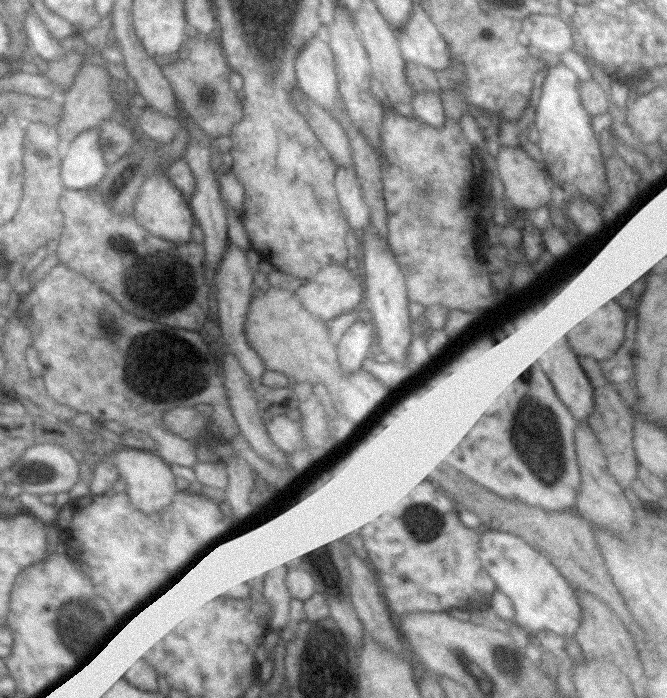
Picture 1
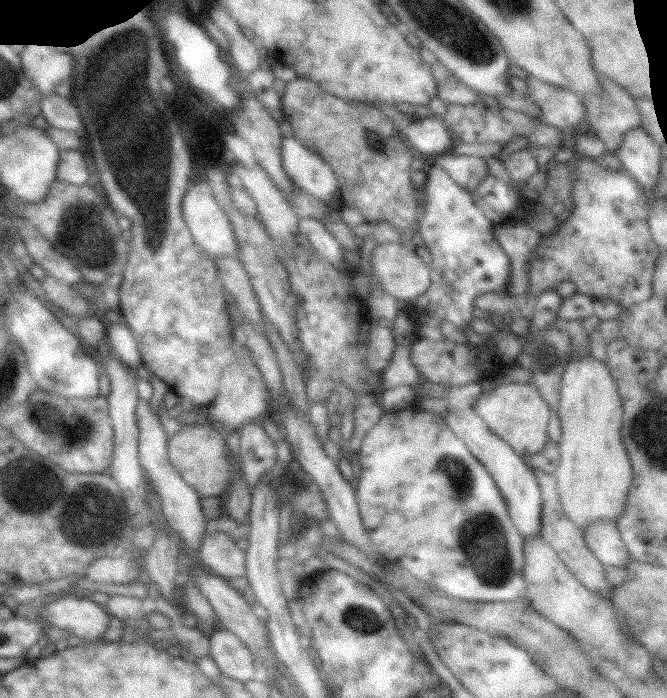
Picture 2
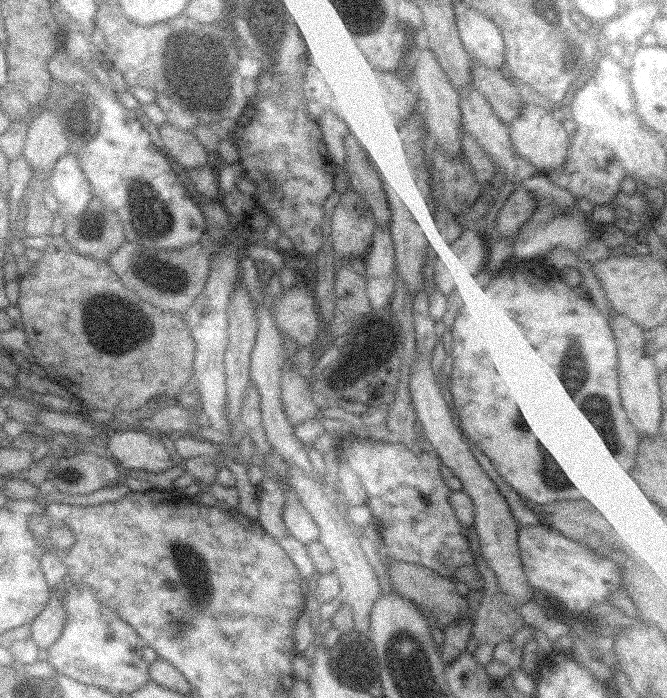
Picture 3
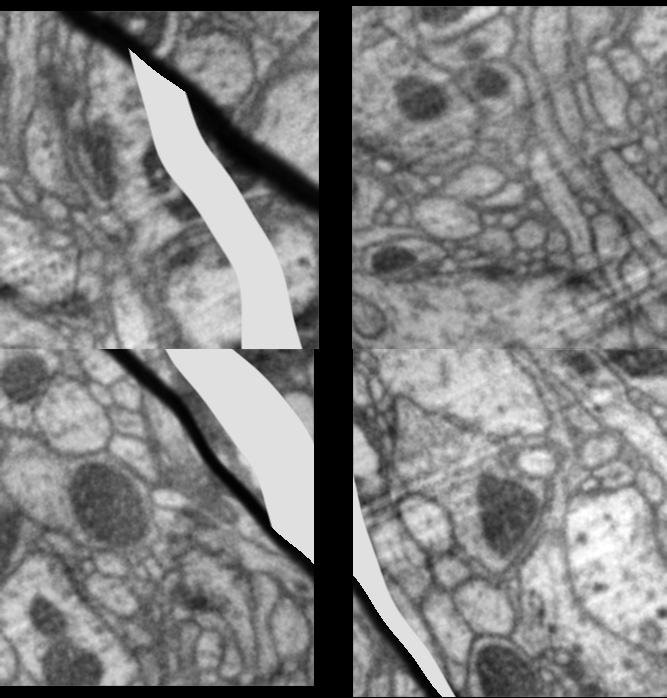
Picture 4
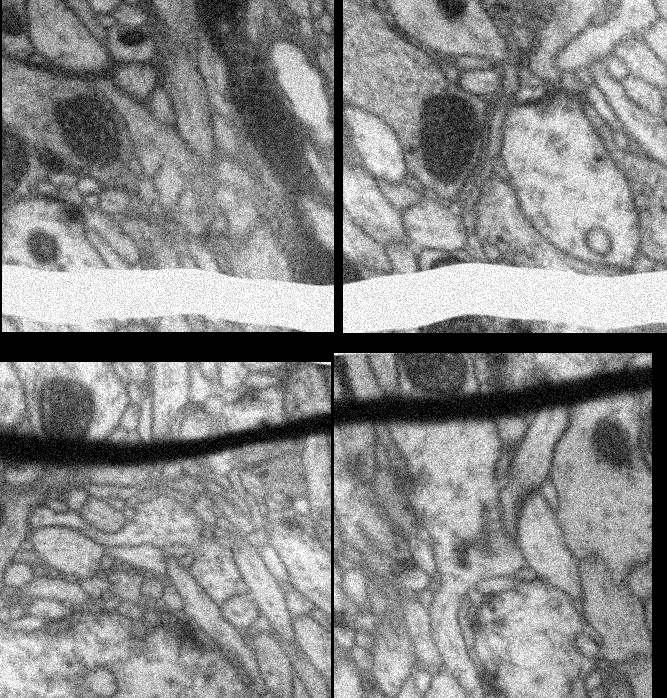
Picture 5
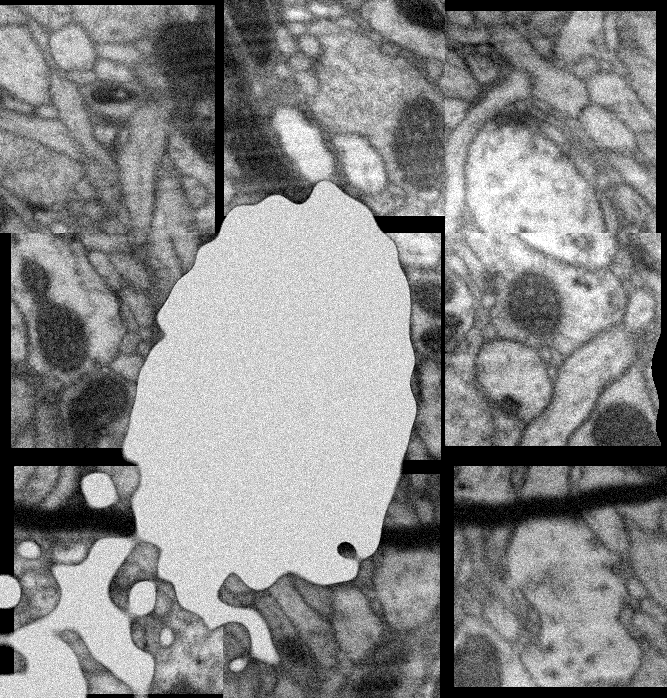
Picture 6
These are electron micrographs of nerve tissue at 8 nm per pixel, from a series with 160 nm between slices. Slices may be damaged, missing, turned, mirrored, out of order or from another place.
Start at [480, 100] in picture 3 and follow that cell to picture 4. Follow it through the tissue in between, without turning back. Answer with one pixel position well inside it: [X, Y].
[455, 637]

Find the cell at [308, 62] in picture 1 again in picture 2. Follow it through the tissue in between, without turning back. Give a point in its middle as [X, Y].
[209, 223]

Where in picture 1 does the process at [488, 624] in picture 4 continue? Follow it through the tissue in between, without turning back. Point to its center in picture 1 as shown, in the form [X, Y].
[526, 185]

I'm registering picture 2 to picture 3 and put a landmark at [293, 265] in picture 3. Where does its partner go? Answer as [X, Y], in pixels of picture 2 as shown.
[194, 417]

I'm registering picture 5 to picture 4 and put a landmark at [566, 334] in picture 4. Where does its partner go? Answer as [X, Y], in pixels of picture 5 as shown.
[183, 670]

